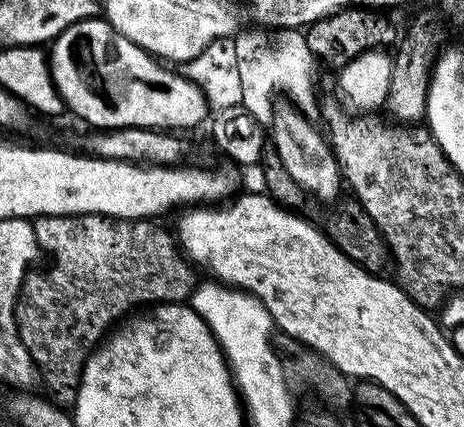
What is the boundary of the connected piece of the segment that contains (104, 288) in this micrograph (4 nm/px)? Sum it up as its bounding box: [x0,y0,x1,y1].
[16,215,198,405]

